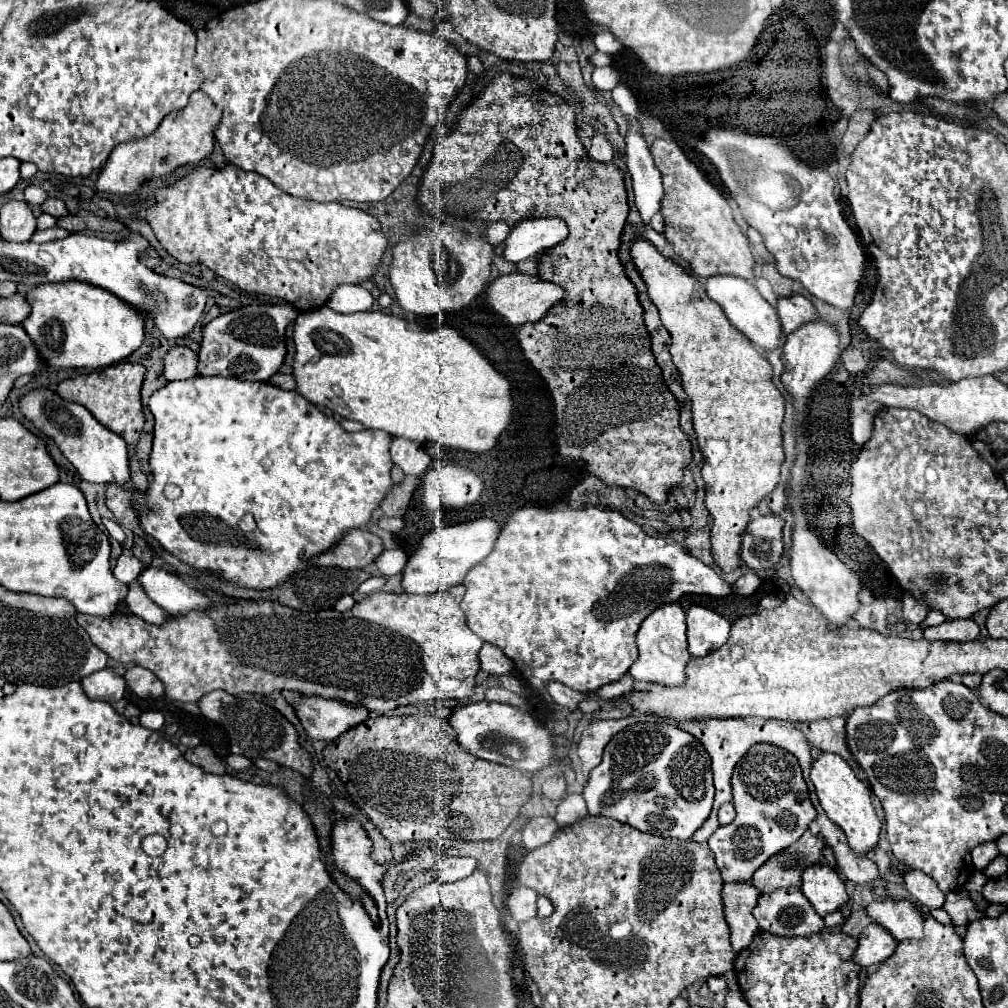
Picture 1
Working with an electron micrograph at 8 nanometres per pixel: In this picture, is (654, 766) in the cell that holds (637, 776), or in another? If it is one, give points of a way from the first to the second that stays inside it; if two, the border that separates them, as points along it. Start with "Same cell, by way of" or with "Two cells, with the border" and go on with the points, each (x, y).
Same cell, by way of (644, 771)

